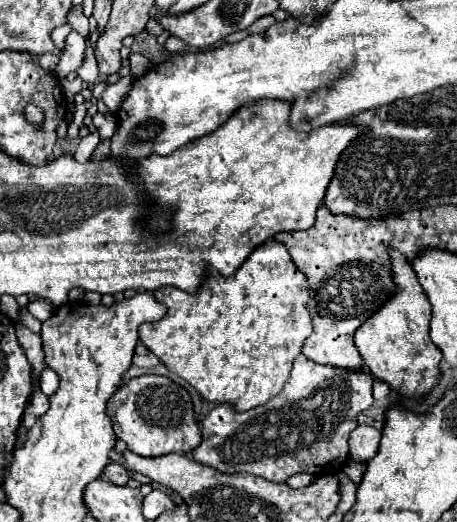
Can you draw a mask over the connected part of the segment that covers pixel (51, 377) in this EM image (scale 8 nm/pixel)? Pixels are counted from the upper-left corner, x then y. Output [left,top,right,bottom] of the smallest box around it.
[40,368,58,398]

